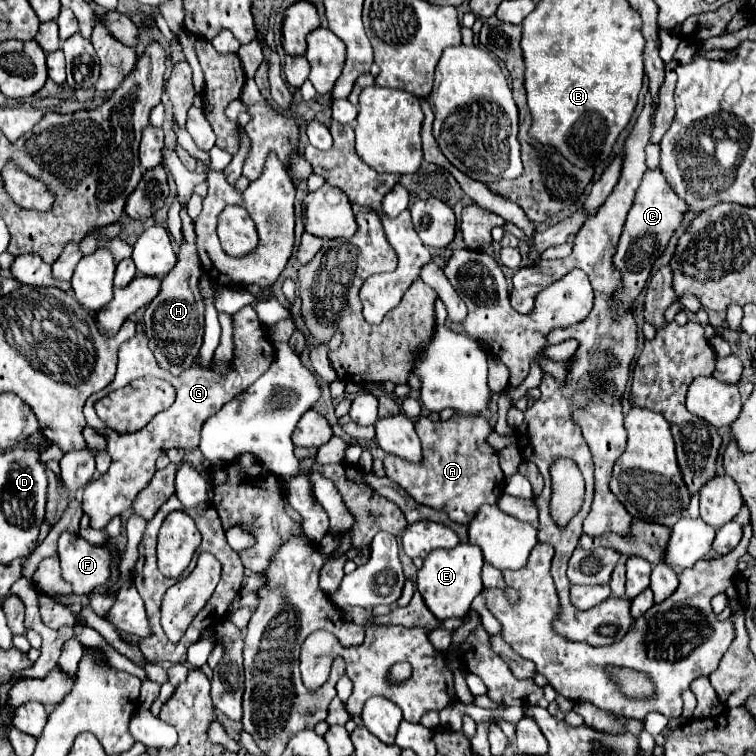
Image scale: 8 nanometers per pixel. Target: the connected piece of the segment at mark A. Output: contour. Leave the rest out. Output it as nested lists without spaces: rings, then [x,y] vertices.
[[[457,413],[447,421],[419,417],[415,429],[423,443],[423,463],[415,465],[396,455],[386,454],[383,464],[387,477],[401,485],[417,503],[445,511],[449,519],[457,523],[469,523],[481,505],[497,503],[505,481],[499,469],[499,457],[487,443],[491,425],[483,415]]]

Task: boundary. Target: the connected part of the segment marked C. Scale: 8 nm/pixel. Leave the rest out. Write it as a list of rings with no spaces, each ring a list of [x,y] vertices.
[[[659,169],[647,171],[637,193],[635,193],[635,201],[627,213],[617,251],[613,255],[615,269],[623,271],[621,273],[623,275],[621,277],[623,287],[611,299],[613,303],[617,303],[617,313],[625,315],[629,311],[629,307],[633,305],[633,301],[637,299],[641,289],[645,287],[645,281],[651,273],[655,259],[663,253],[663,247],[667,245],[673,231],[679,227],[685,211],[687,211],[685,203],[681,203],[681,199],[677,199],[677,195],[673,195],[671,187],[665,183],[665,177],[661,175],[661,171]]]

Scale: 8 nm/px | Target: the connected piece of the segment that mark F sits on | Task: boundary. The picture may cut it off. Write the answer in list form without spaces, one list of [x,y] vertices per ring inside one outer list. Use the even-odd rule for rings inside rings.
[[[61,533],[59,537],[59,559],[61,559],[61,575],[65,581],[73,585],[73,593],[87,595],[95,587],[105,587],[111,579],[111,565],[113,565],[113,551],[105,545],[91,545],[77,533]]]

